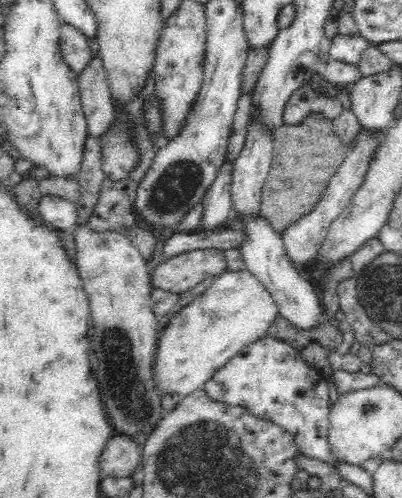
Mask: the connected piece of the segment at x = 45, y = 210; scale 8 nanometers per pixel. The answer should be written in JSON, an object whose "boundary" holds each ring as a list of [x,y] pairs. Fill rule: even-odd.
{"boundary":[[[42,193],[39,212],[43,221],[60,232],[73,232],[79,220],[76,204],[52,193]]]}

